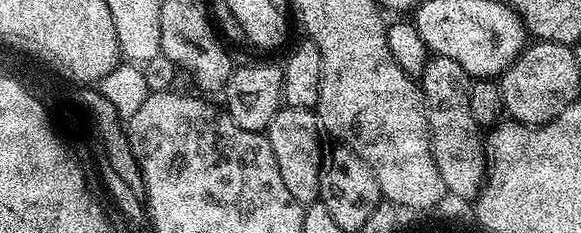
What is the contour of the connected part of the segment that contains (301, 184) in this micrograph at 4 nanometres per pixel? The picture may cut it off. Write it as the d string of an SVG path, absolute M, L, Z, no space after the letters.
M284 106L270 120L266 131L270 140L270 148L274 148L274 160L278 160L278 172L282 172L282 180L294 200L301 204L311 204L320 197L320 138L322 127L316 117L315 109L294 108Z

